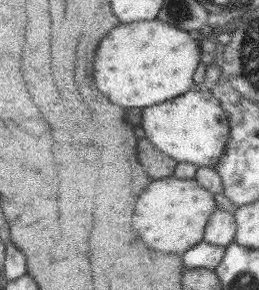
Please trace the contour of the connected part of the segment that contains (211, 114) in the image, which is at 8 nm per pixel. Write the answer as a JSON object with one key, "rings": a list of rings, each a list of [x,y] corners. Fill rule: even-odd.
{"rings":[[[206,87],[200,91],[189,90],[177,99],[157,103],[141,111],[141,127],[145,131],[145,139],[167,157],[197,167],[213,168],[217,160],[223,157],[229,139],[228,125],[225,112]]]}

